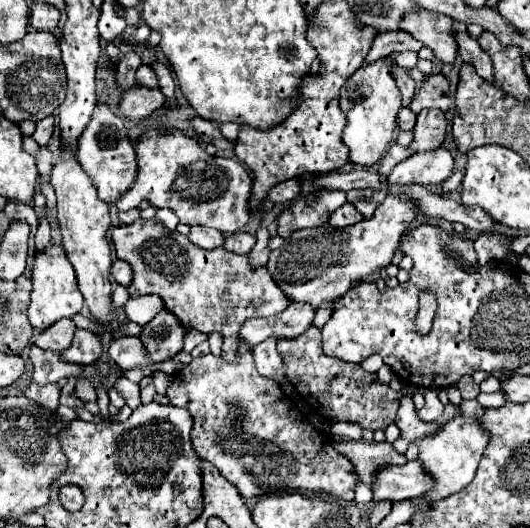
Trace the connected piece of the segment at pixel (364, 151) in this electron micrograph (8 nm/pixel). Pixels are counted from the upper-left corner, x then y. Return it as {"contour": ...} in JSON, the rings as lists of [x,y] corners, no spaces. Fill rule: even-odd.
{"contour":[[[389,55],[385,59],[373,61],[361,69],[357,69],[341,89],[341,109],[347,115],[347,127],[343,131],[343,143],[349,147],[351,161],[359,165],[375,165],[385,149],[393,141],[393,131],[397,125],[397,111],[403,107],[401,91],[397,87],[395,77],[391,75],[391,67],[397,65]]]}

